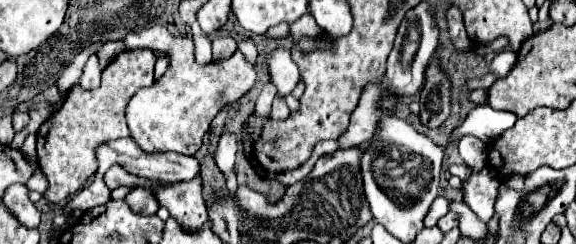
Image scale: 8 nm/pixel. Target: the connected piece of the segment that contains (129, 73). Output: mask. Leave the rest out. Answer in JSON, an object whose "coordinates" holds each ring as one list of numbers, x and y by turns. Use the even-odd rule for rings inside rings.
{"coordinates":[[135,49,135,51,123,51,119,53,105,69,103,69,103,81,97,89,81,89,81,85,73,85,67,91,67,99,61,105,59,111,55,111,37,131,37,157,39,157,39,167,43,171,43,175,49,179,49,189,45,193,45,199,49,199,51,203,63,203,69,195,77,193,83,183,93,177,97,173,97,145,103,145,105,141,113,141,113,139,121,139,121,137,129,137,129,127,125,121,125,107,129,103,129,99,135,95,137,89,145,87,145,85,153,85,155,83,155,61,157,55,151,49]]}

